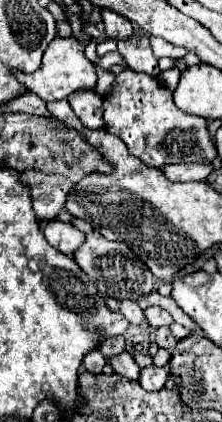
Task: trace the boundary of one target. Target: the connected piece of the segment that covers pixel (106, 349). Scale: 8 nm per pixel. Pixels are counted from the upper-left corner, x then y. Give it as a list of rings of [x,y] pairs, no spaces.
[[[103,337],[103,345],[99,345],[99,351],[103,353],[103,357],[119,355],[125,351],[125,341],[123,337]]]

